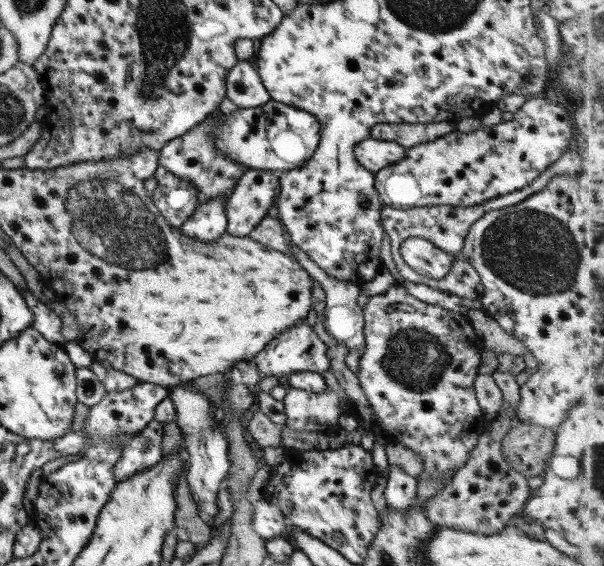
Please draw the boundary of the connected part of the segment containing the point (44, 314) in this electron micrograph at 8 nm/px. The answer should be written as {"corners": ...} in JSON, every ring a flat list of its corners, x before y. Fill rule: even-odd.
{"corners":[[18,289,18,292,20,292,26,307,33,314,31,327,36,329,36,332,39,332,48,342,62,346,65,340,60,332,61,320,58,318,58,315,40,304,27,289,24,289,24,291]]}

